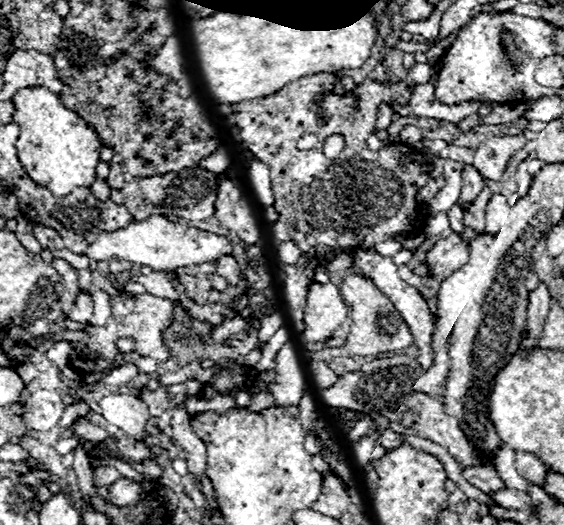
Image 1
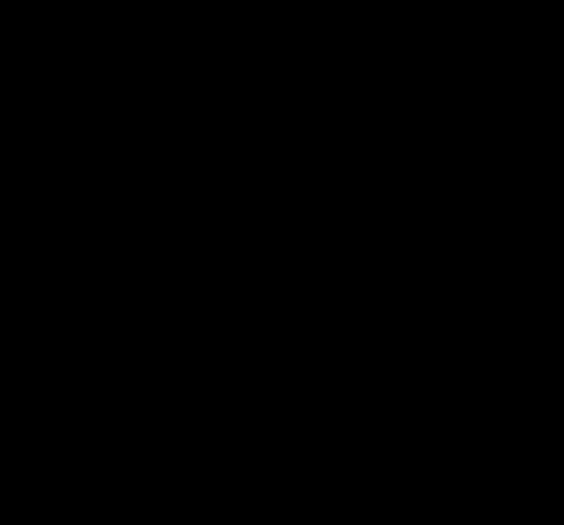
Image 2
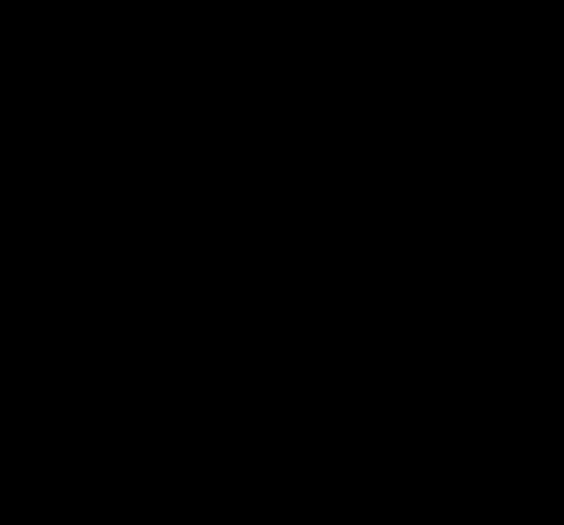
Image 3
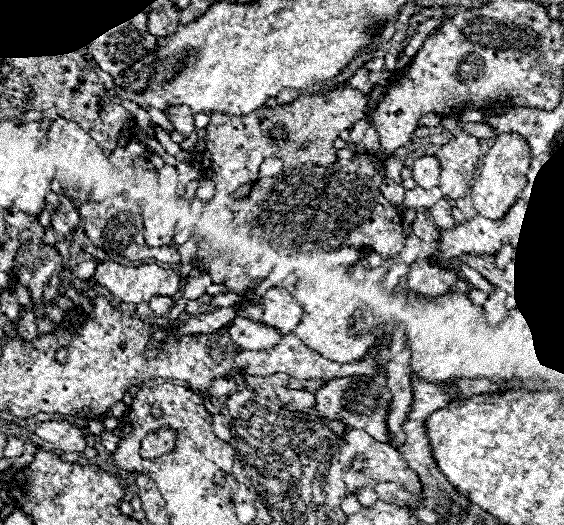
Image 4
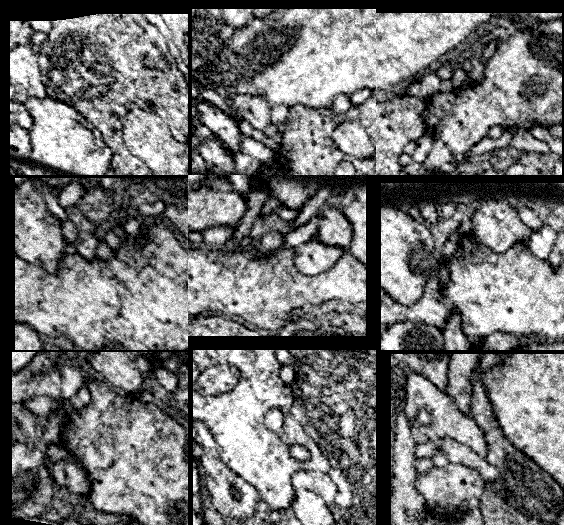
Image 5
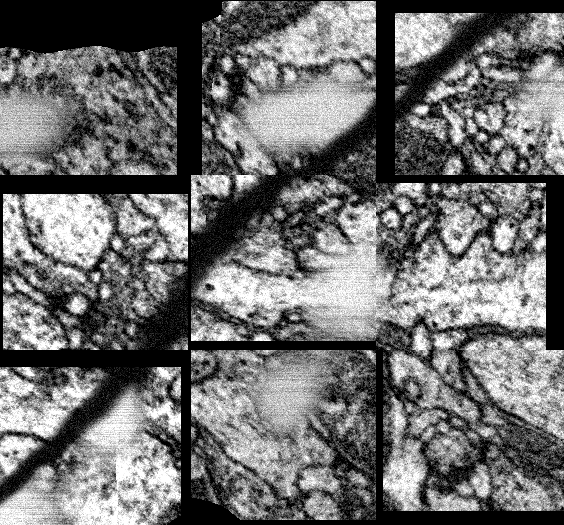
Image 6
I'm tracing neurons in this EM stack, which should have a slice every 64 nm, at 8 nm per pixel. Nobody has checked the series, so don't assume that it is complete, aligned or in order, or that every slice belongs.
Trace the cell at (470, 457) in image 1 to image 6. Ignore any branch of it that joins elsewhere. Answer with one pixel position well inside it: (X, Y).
(435, 393)

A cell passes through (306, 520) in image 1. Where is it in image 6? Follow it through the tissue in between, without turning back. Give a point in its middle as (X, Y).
(319, 506)

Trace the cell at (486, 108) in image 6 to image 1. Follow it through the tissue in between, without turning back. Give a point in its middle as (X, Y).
(473, 181)

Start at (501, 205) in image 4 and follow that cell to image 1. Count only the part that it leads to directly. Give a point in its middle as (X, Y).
(554, 144)

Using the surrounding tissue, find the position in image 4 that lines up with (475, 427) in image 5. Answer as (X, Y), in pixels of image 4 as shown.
(410, 470)

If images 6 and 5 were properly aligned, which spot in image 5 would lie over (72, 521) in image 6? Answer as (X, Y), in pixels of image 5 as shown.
(75, 459)

